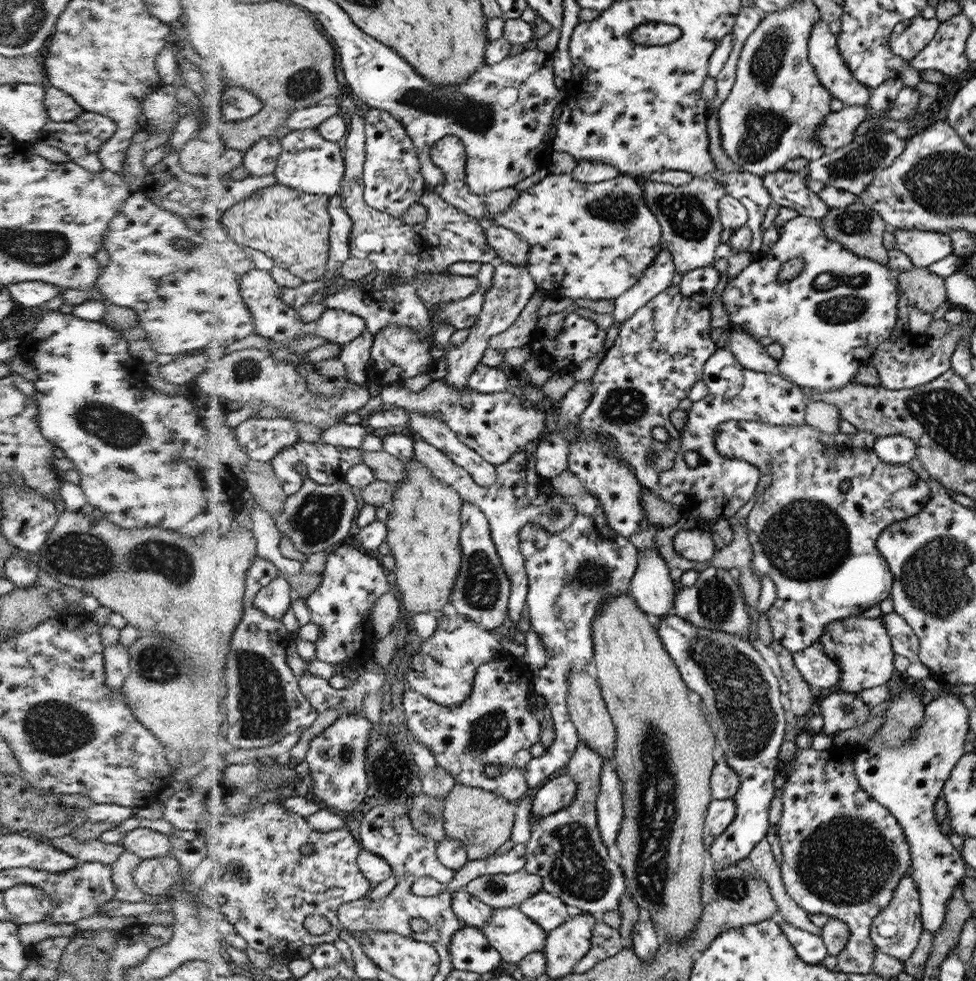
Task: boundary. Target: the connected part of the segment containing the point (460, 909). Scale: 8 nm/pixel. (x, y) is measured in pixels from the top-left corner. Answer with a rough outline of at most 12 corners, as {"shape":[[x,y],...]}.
{"shape":[[464,889],[453,893],[453,909],[466,927],[484,928],[493,907]]}

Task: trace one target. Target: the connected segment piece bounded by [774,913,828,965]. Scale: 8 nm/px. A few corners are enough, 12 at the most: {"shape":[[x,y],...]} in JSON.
{"shape":[[778,913],[797,954],[817,965],[828,956],[821,936],[796,928]]}

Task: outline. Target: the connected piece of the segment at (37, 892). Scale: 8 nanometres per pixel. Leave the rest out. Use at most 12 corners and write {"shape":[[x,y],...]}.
{"shape":[[26,882],[3,895],[18,926],[46,920],[51,899]]}

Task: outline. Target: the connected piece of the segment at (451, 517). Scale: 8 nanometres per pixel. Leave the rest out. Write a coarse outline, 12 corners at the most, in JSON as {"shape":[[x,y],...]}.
{"shape":[[416,457],[389,516],[396,590],[440,613],[464,564],[462,500]]}

